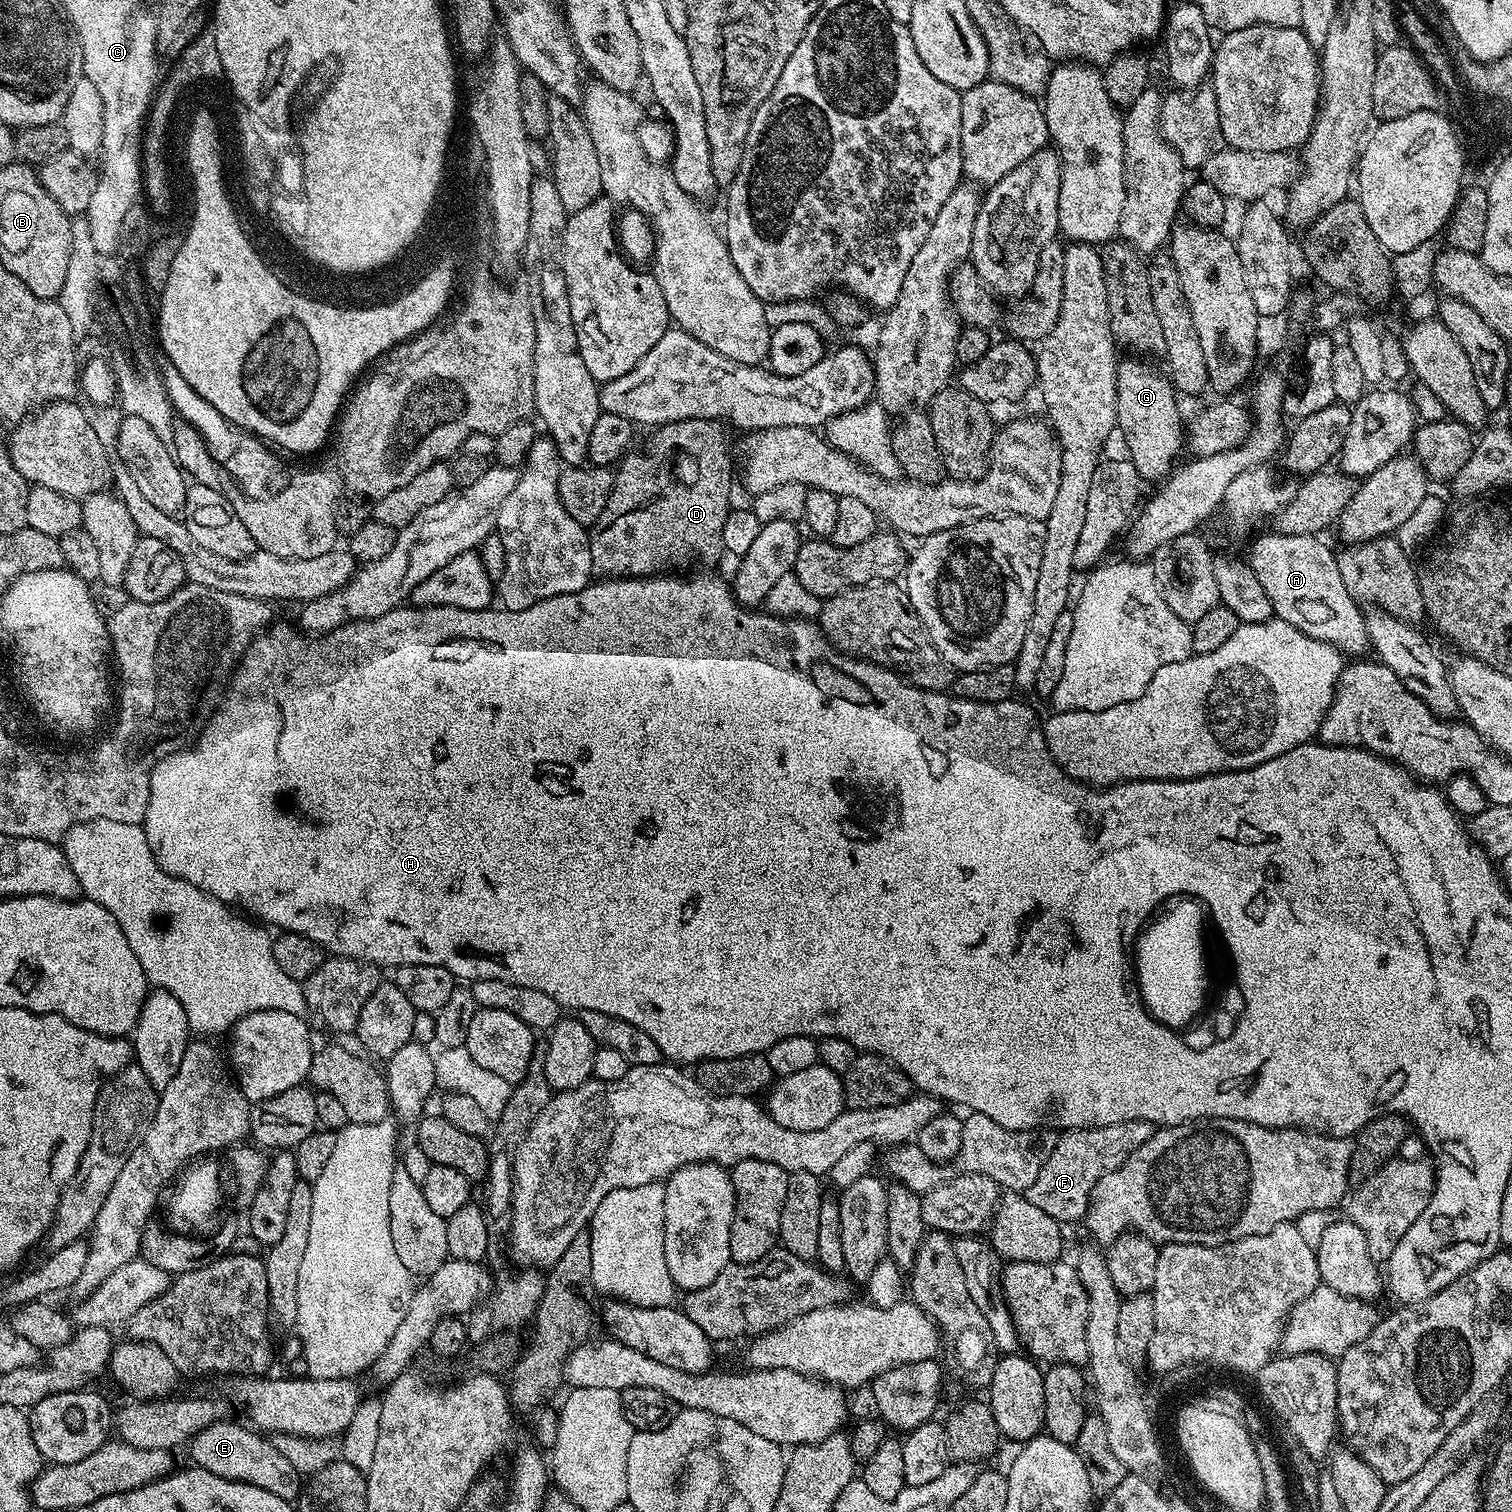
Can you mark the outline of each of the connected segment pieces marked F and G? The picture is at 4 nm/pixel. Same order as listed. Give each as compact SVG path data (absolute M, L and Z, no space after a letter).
M1145 1120L1118 1122L1101 1128L1074 1128L1065 1131L1057 1139L1050 1158L1046 1158L1046 1166L1038 1170L1038 1178L1034 1178L1034 1186L1027 1190L1027 1197L1038 1210L1050 1214L1050 1218L1059 1220L1061 1225L1068 1226L1071 1220L1081 1221L1088 1212L1088 1201L1096 1183L1107 1172L1119 1168L1122 1162L1142 1142L1149 1140L1153 1134L1154 1125Z
M1121 359L1116 366L1116 428L1124 431L1127 455L1138 470L1141 481L1165 479L1181 459L1180 447L1186 444L1176 405L1177 389L1163 371L1144 360Z

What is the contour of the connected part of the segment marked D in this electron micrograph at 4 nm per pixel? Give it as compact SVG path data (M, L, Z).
M690 418L689 420L679 420L669 424L661 424L655 429L656 432L644 444L641 452L632 450L619 461L618 467L614 472L612 482L612 493L598 517L595 524L590 528L590 558L592 559L592 571L600 578L643 578L645 576L659 576L671 573L673 570L680 570L683 564L688 564L691 560L701 560L704 566L712 566L712 563L725 555L723 544L723 526L732 502L732 452L728 449L728 432L719 420L707 420L706 418Z

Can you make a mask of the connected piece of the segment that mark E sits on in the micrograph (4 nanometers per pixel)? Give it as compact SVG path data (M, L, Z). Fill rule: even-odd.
M232 1423L211 1424L192 1437L191 1463L202 1470L210 1470L210 1474L218 1474L218 1478L246 1482L250 1486L270 1490L270 1494L278 1494L278 1498L283 1500L295 1501L302 1491L302 1474L294 1466L290 1466L290 1458L286 1458L282 1450L274 1447L267 1435L251 1427L243 1428L240 1424Z

